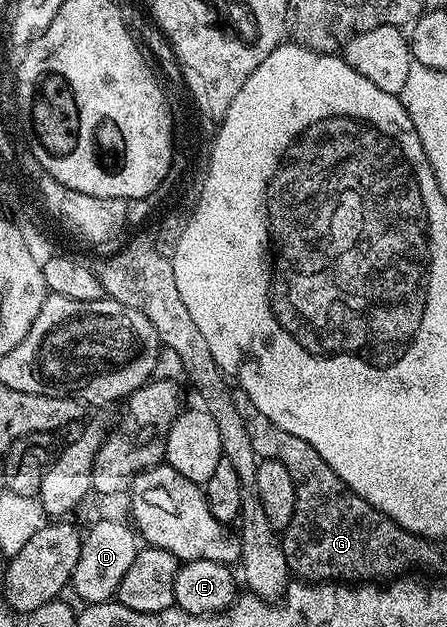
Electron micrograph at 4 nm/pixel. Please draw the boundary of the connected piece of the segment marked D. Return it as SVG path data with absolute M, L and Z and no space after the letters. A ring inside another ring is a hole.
M99 519L83 535L81 553L71 573L69 587L70 590L75 590L77 598L83 599L84 604L108 602L118 592L121 577L125 577L129 565L133 565L137 535L126 522L124 523L119 519Z

